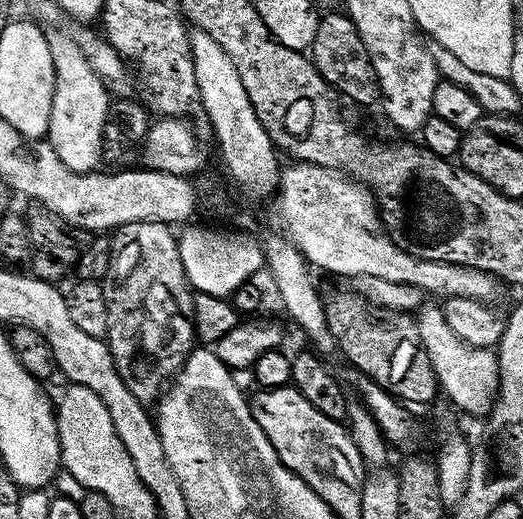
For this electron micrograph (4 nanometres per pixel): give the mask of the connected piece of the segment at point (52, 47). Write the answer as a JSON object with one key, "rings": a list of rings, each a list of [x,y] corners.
{"rings":[[[63,32],[46,33],[49,54],[55,67],[55,89],[53,90],[53,106],[49,114],[49,126],[45,139],[52,144],[57,158],[77,173],[94,173],[100,166],[103,154],[103,127],[107,121],[107,113],[113,103],[107,97],[104,77],[99,76],[89,66],[85,54],[79,49],[79,41]]]}

